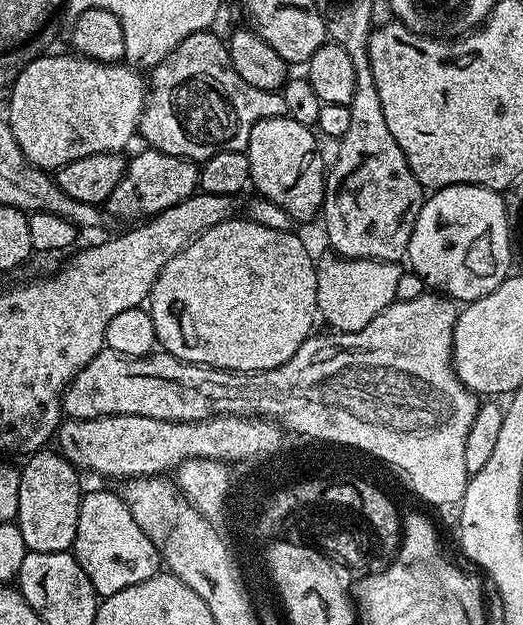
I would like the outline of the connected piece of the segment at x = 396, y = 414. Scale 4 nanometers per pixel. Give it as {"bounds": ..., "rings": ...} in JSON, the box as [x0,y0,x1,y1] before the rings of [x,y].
{"bounds":[62,292,480,507],"rings":[[[425,292],[418,294],[415,298],[395,300],[390,306],[382,311],[366,327],[359,331],[348,331],[346,333],[327,332],[328,334],[315,333],[307,338],[300,348],[296,348],[296,356],[284,364],[280,364],[271,370],[257,370],[254,374],[241,374],[238,370],[217,370],[211,366],[197,366],[191,362],[180,360],[176,356],[165,352],[151,352],[144,358],[128,358],[124,354],[118,354],[115,350],[103,348],[95,358],[88,360],[84,368],[62,393],[62,412],[67,419],[81,420],[83,418],[98,418],[112,416],[113,414],[123,414],[124,416],[151,417],[153,420],[176,421],[176,422],[198,422],[206,421],[209,418],[224,417],[226,415],[251,415],[273,419],[275,422],[297,428],[305,435],[322,435],[324,438],[338,439],[341,442],[351,442],[357,446],[372,450],[375,454],[382,455],[382,458],[389,459],[390,462],[398,463],[410,473],[414,482],[413,493],[420,496],[426,502],[431,502],[431,507],[438,507],[440,504],[462,501],[466,491],[466,483],[470,481],[471,475],[468,468],[464,468],[464,446],[468,441],[468,434],[472,429],[472,422],[476,420],[476,414],[480,407],[479,395],[473,394],[458,378],[458,373],[454,370],[454,329],[456,320],[460,313],[459,303],[452,298],[447,298],[437,292]]]}

